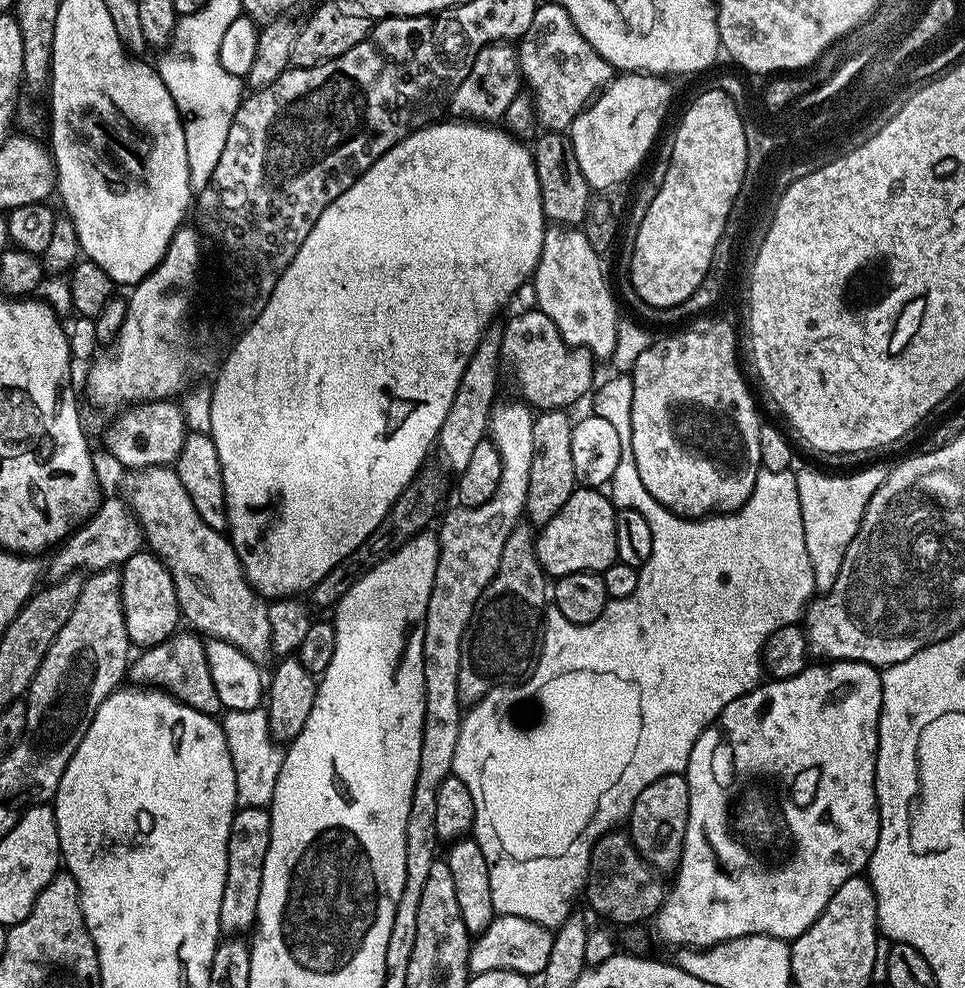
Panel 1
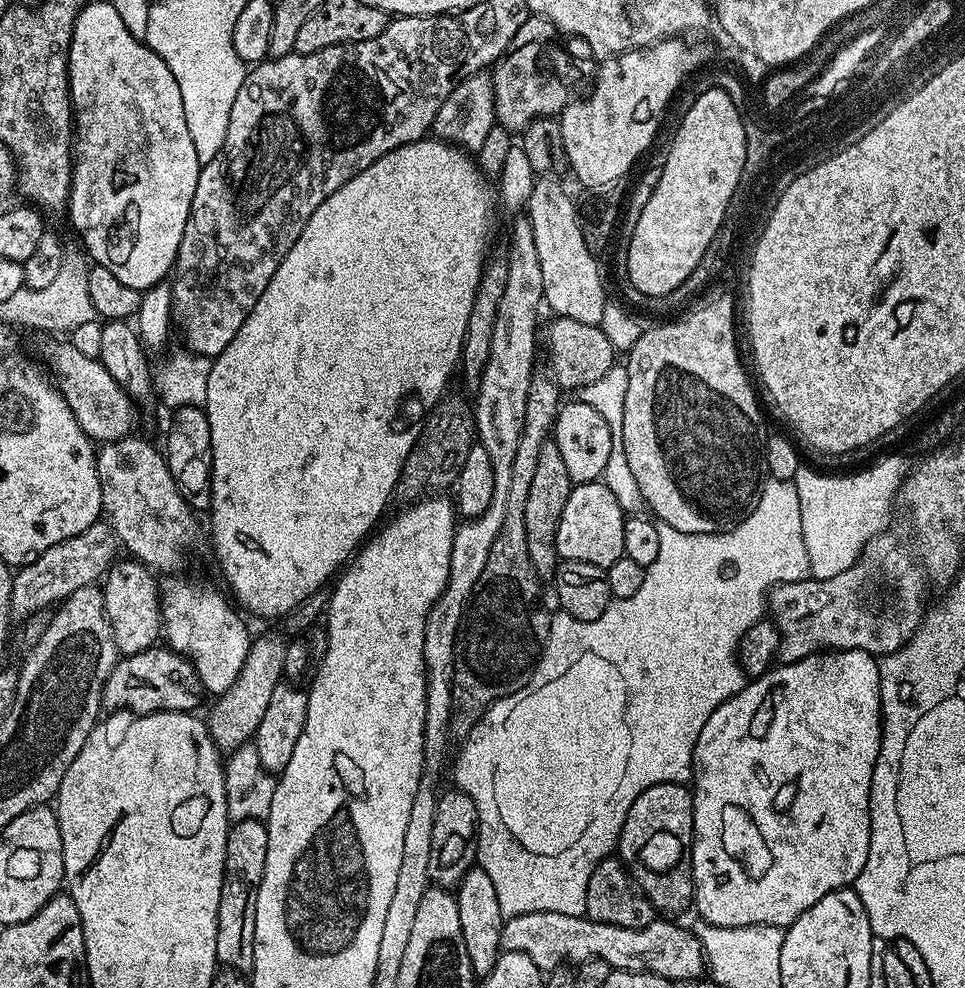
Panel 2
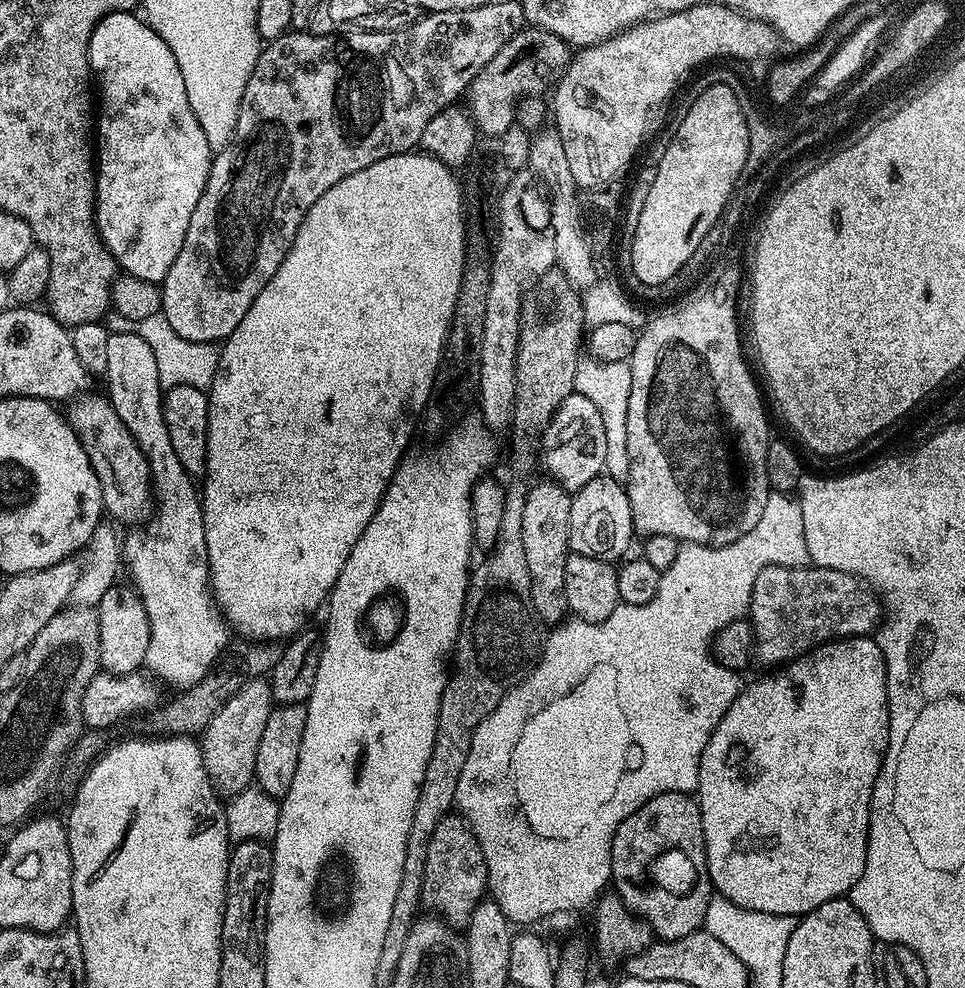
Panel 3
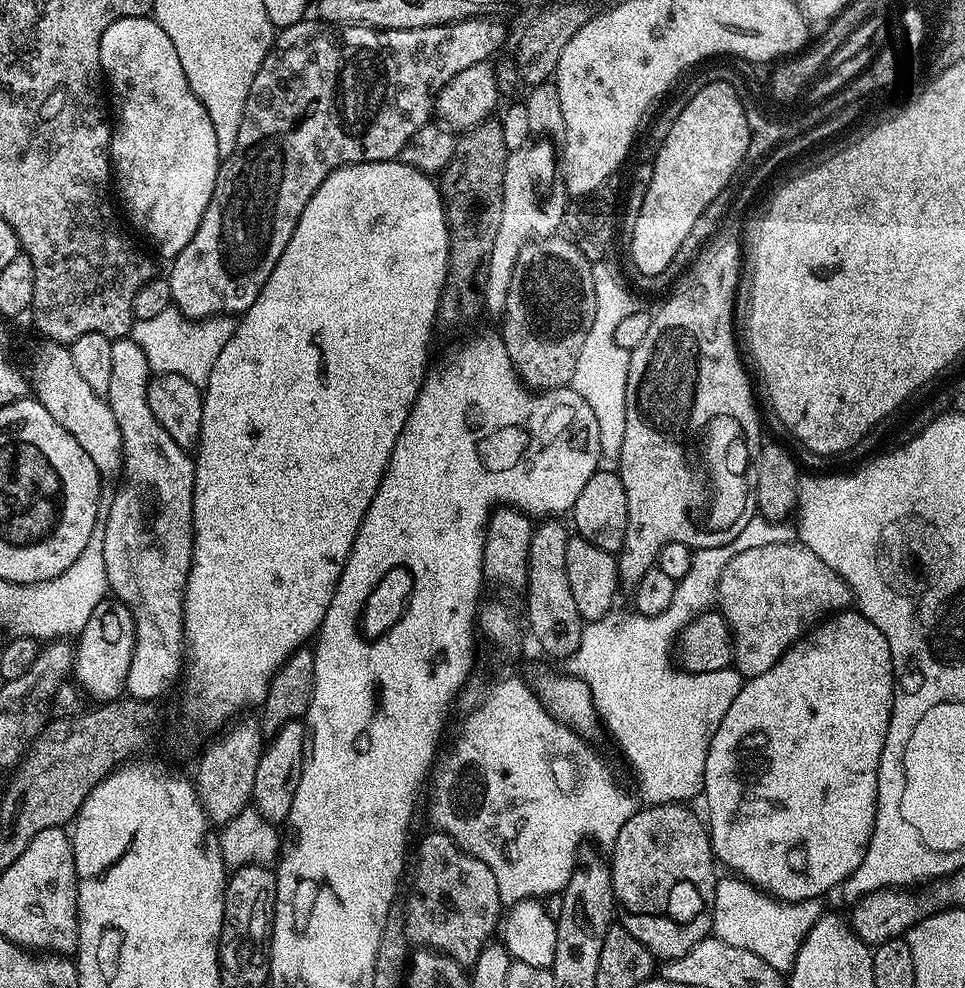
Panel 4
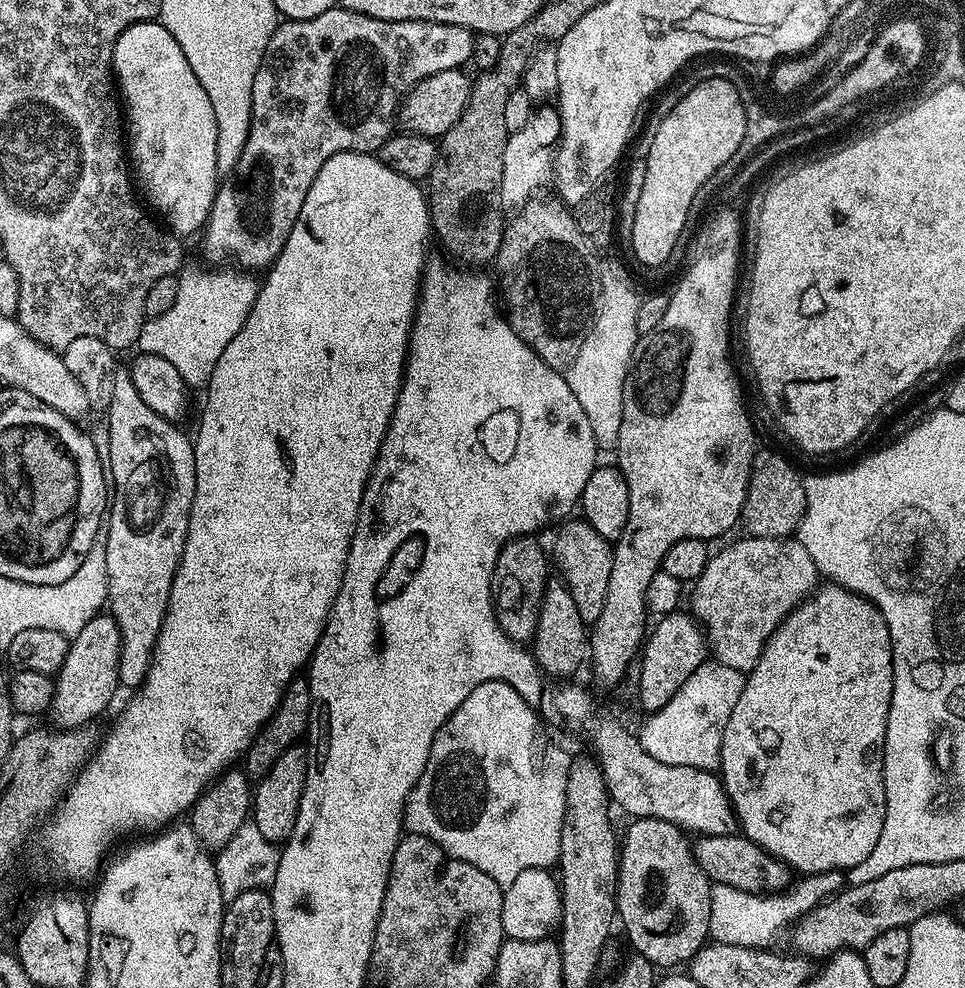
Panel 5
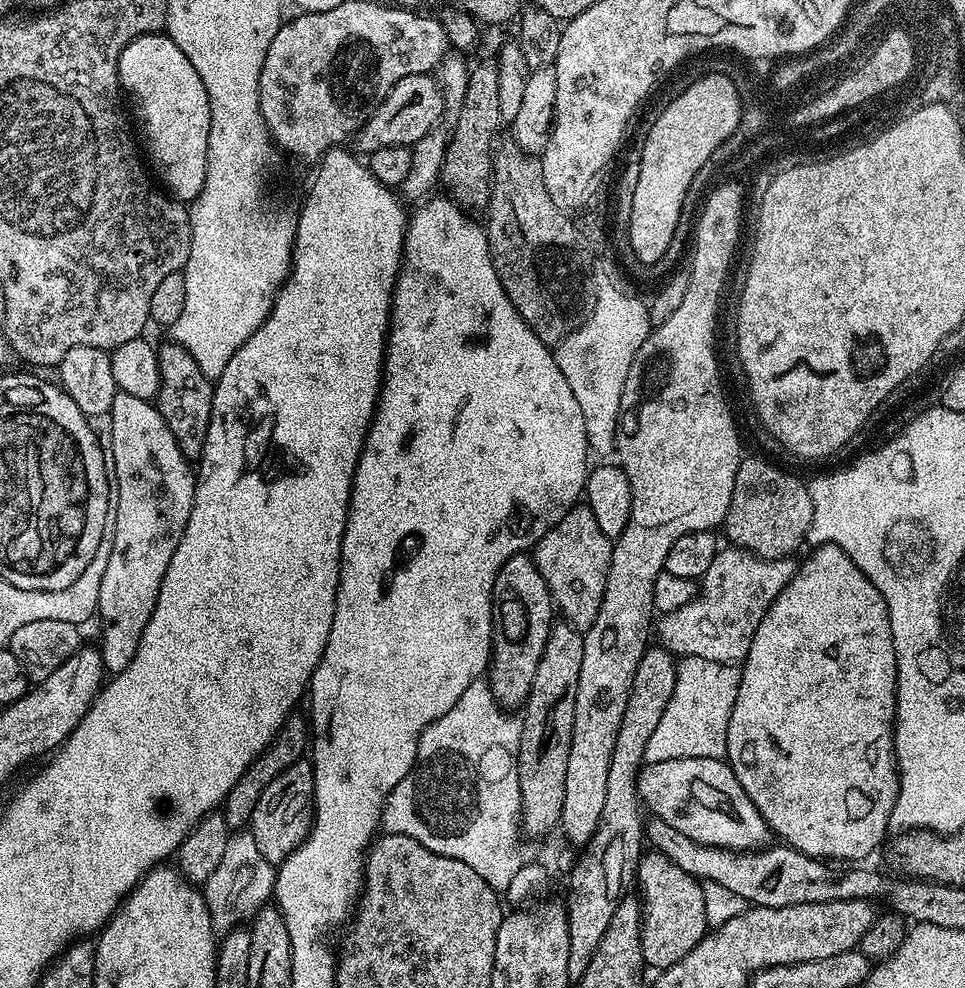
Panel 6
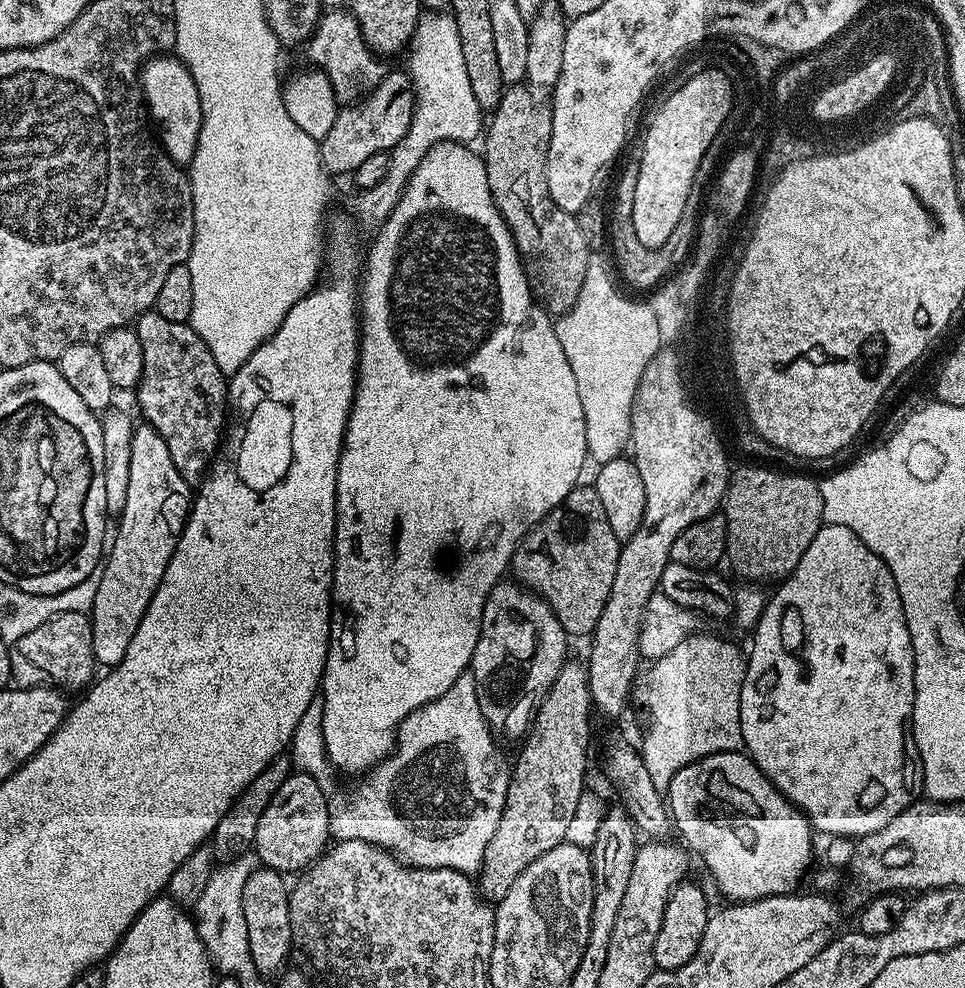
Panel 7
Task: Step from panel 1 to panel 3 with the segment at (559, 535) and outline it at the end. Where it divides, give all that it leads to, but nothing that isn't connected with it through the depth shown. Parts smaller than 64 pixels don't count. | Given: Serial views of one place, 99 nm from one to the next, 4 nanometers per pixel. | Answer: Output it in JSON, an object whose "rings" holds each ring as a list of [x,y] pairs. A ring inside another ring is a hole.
{"rings":[[[607,474],[593,476],[586,486],[574,493],[570,506],[568,547],[575,555],[616,562],[629,555],[632,536],[632,507],[627,487],[621,481]]]}

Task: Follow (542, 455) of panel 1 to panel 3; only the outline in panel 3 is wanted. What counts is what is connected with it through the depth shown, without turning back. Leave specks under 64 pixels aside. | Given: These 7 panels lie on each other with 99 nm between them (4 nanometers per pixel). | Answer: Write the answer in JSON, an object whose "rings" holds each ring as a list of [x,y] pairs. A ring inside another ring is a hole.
{"rings":[[[533,483],[529,487],[526,507],[522,514],[522,546],[526,550],[526,566],[532,579],[530,598],[534,602],[534,610],[545,625],[556,626],[569,615],[564,579],[566,558],[570,554],[568,535],[572,496],[560,484],[547,483]]]}

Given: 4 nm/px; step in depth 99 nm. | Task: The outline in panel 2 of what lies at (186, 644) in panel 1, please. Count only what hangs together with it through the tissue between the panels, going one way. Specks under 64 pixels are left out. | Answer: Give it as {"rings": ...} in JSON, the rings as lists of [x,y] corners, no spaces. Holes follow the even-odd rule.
{"rings":[[[153,646],[117,661],[103,687],[102,706],[108,712],[123,711],[136,716],[154,712],[192,712],[204,695],[197,672],[184,656],[166,646]]]}

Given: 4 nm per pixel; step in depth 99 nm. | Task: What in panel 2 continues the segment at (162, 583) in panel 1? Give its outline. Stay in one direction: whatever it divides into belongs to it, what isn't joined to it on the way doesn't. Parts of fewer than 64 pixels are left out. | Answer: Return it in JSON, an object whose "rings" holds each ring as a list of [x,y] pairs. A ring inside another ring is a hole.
{"rings":[[[135,558],[117,559],[103,577],[106,618],[110,618],[116,651],[121,657],[145,651],[161,639],[160,584],[156,578],[153,569]]]}

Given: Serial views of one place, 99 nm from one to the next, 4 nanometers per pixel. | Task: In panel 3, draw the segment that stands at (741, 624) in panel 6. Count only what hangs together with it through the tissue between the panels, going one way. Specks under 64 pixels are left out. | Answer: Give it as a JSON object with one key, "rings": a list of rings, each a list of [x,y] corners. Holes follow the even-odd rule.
{"rings":[[[771,564],[756,579],[752,590],[750,623],[754,629],[754,656],[768,666],[783,666],[812,651],[819,644],[842,640],[849,636],[867,636],[877,631],[882,620],[882,600],[869,585],[856,576],[838,570],[805,566],[787,568]]]}

